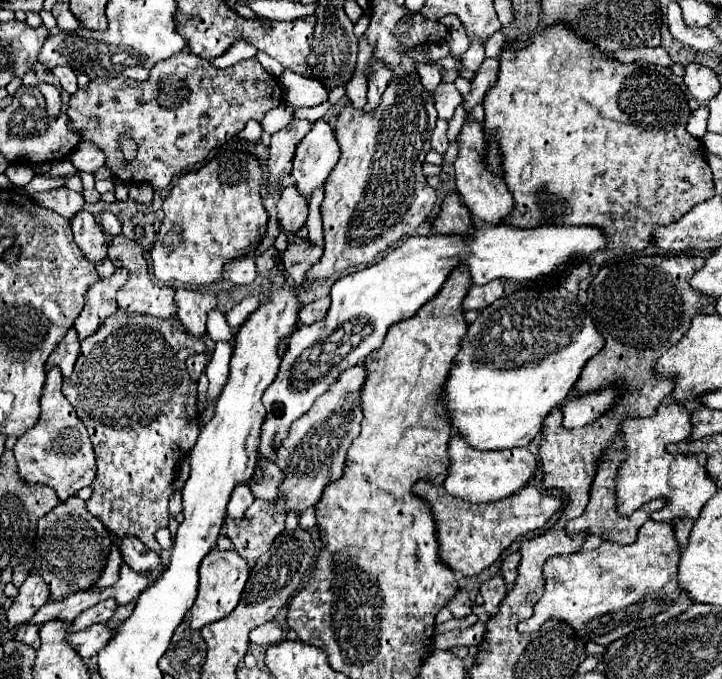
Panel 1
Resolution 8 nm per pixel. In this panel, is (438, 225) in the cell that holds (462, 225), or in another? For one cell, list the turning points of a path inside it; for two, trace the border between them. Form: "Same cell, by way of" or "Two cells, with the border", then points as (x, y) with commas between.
Same cell, by way of (450, 227)

